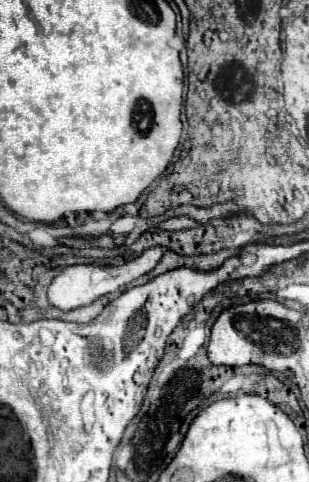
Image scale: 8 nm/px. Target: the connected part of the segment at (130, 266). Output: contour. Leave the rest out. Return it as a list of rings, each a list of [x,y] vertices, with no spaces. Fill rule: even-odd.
[[[150,247],[146,249],[140,257],[132,259],[130,263],[122,263],[118,267],[112,267],[112,265],[94,265],[94,263],[88,263],[88,265],[70,265],[66,269],[62,269],[58,273],[58,277],[52,279],[50,287],[48,287],[48,301],[62,309],[62,311],[70,311],[70,309],[76,309],[76,307],[82,307],[82,305],[88,305],[92,301],[96,301],[98,297],[102,295],[108,295],[112,291],[116,291],[118,287],[142,277],[144,273],[152,271],[156,267],[156,263],[160,261],[164,249],[162,247]]]

